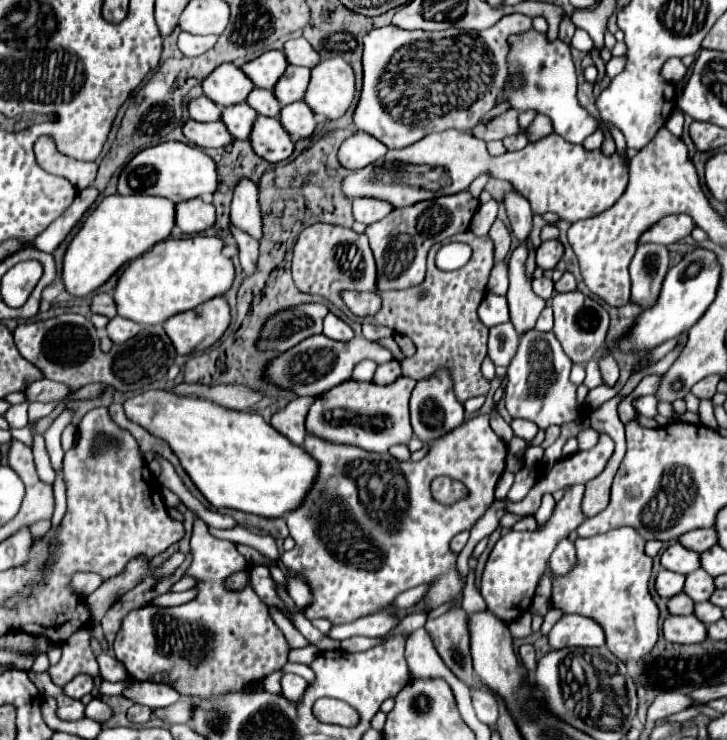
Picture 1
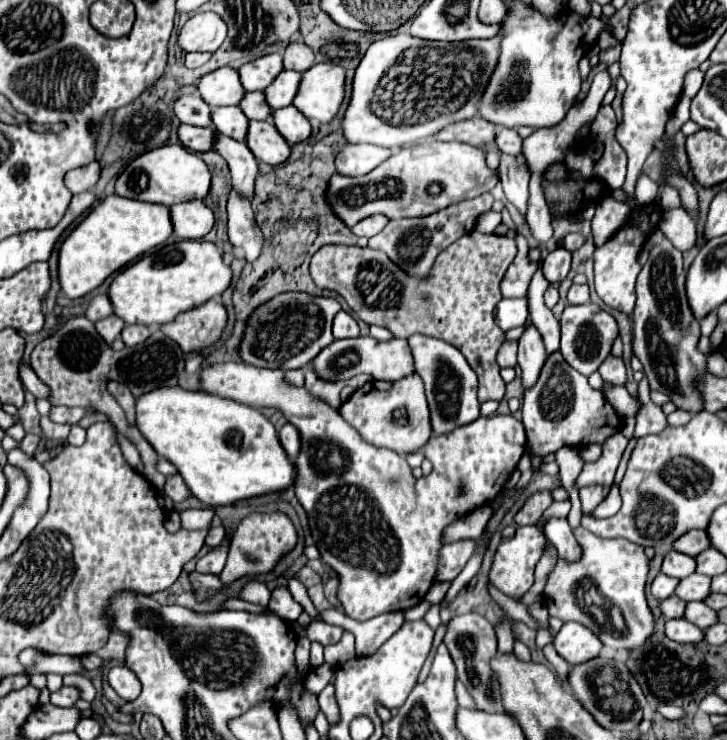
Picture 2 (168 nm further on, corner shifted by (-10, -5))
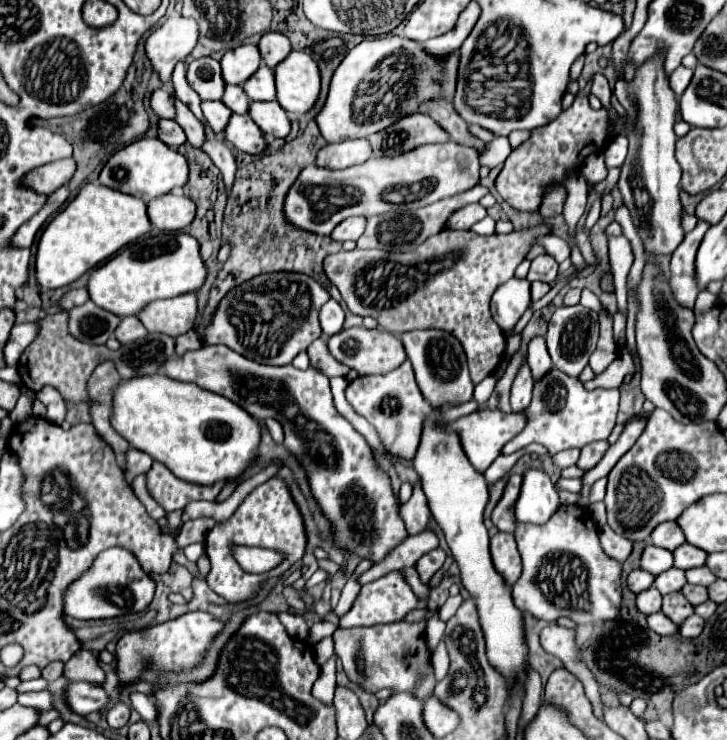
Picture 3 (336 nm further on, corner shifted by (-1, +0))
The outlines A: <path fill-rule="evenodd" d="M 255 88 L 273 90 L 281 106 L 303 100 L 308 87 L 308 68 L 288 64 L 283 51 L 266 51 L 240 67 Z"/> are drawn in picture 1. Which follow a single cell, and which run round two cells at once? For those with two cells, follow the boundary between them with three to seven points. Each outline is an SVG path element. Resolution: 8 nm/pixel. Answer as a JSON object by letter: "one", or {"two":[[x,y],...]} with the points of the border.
{"A":{"two":[[289,64],[275,81],[273,89]]}}

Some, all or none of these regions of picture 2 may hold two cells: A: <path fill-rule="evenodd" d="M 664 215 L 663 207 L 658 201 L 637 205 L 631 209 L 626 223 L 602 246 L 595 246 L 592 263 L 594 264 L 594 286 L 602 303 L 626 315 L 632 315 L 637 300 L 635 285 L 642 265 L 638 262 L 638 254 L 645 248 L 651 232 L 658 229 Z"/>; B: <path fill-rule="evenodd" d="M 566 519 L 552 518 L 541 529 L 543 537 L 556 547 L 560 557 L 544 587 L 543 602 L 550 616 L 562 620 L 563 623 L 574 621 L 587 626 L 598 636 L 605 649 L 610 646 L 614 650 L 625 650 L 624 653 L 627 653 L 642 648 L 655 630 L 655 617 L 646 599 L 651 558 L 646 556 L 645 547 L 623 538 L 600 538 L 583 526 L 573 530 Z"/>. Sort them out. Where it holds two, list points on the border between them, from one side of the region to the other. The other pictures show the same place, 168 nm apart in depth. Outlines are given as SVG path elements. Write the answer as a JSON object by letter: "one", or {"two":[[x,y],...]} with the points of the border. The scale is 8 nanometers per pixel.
{"A":"one","B":{"two":[[573,530],[574,538],[582,552],[576,560],[560,558]]}}

